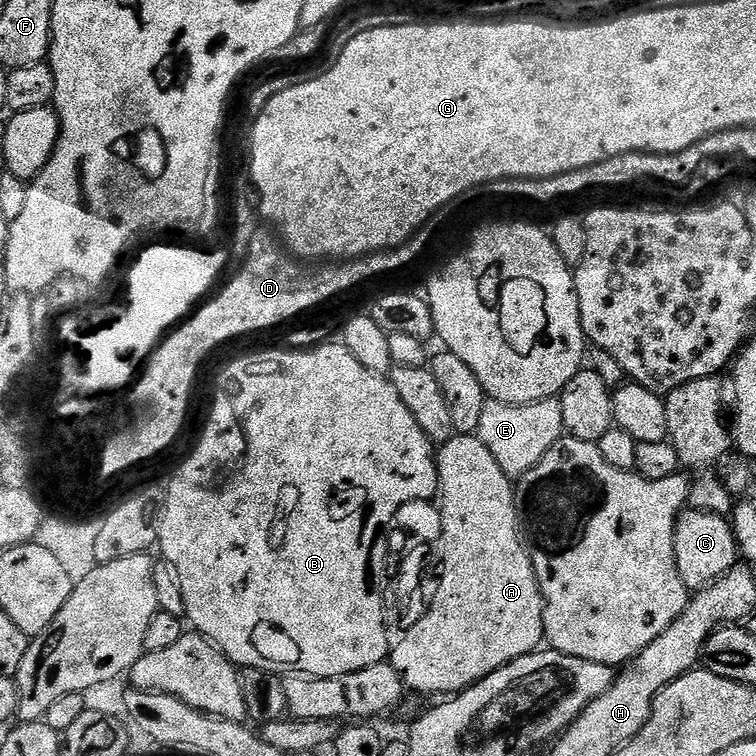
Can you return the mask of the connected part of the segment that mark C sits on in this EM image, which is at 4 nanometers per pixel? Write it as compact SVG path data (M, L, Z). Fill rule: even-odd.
M685 510L676 522L674 534L674 554L678 574L690 590L699 590L713 584L738 564L738 545L732 533L732 525L725 517L716 516L713 512Z

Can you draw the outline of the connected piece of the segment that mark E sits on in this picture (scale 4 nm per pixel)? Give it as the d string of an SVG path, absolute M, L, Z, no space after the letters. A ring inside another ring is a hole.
M559 399L539 400L533 404L503 404L497 400L488 400L482 406L482 418L478 421L478 430L482 446L494 454L494 462L510 478L519 478L527 474L540 461L542 454L554 446L565 435L562 422L562 406Z

